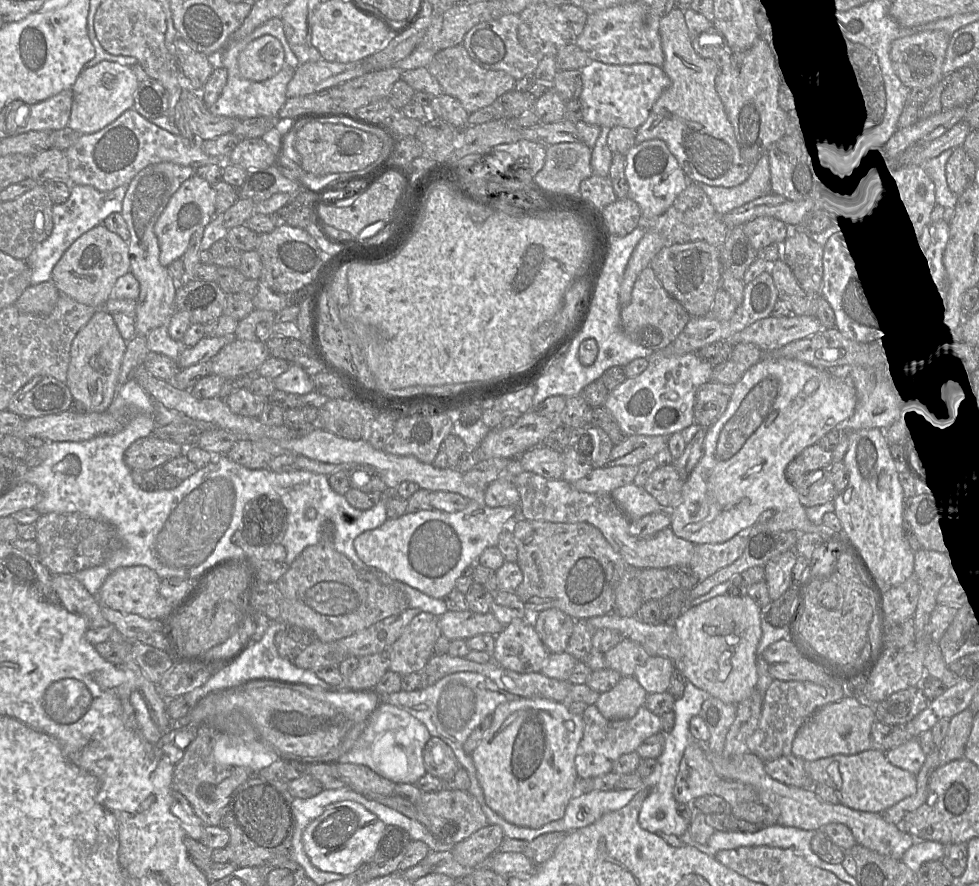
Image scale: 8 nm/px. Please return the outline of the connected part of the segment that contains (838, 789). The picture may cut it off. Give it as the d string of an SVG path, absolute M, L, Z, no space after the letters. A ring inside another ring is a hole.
M868 749L854 755L835 755L804 763L812 784L831 787L839 802L855 810L883 814L888 808L913 795L917 790L916 775L891 764L885 753Z

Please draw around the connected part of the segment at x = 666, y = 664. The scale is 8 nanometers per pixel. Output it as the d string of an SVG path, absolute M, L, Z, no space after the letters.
M662 656L649 657L643 665L635 669L633 677L647 693L663 693L669 689L672 673L675 668L674 661L669 658Z

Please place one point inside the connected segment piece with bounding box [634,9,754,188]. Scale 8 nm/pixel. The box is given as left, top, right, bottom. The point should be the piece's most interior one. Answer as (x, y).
(689, 116)

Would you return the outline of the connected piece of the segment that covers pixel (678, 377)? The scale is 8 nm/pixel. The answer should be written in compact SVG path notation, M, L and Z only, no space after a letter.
M654 351L648 358L648 367L634 378L627 378L610 392L604 408L615 418L625 437L629 436L671 436L681 433L694 422L694 403L698 389L711 379L713 366L700 359L697 353L681 356L664 356L662 351Z

